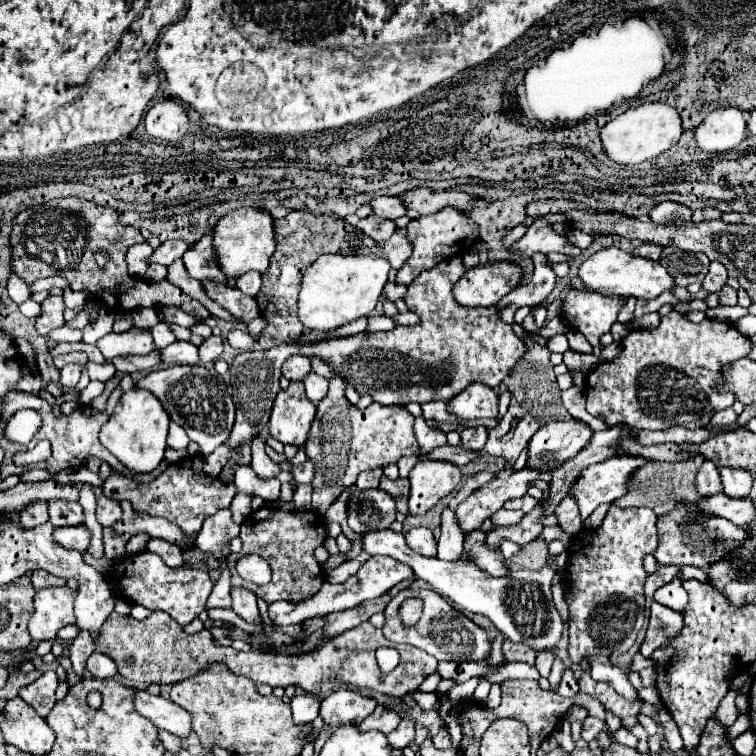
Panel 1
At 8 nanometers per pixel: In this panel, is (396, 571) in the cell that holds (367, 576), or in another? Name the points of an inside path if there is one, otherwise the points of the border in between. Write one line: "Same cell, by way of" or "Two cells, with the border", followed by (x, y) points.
Same cell, by way of (383, 580)

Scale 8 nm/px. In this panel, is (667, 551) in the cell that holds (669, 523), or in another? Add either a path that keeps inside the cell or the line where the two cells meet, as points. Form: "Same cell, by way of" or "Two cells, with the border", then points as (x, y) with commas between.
Same cell, by way of (678, 537)

